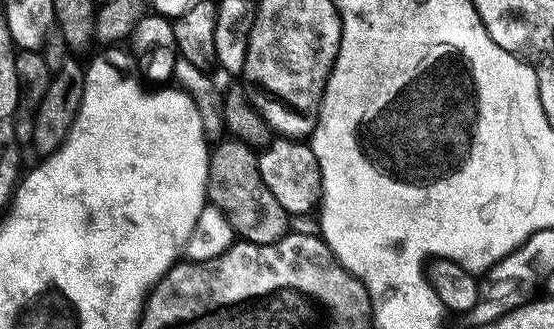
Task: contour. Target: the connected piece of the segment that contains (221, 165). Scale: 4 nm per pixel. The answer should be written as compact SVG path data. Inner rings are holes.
M226 137L226 142L221 142L209 151L209 171L205 193L208 205L214 206L222 216L230 222L234 235L238 239L255 244L271 244L290 233L291 216L271 196L271 188L263 184L263 176L259 176L258 151L246 142L241 142L237 137Z

